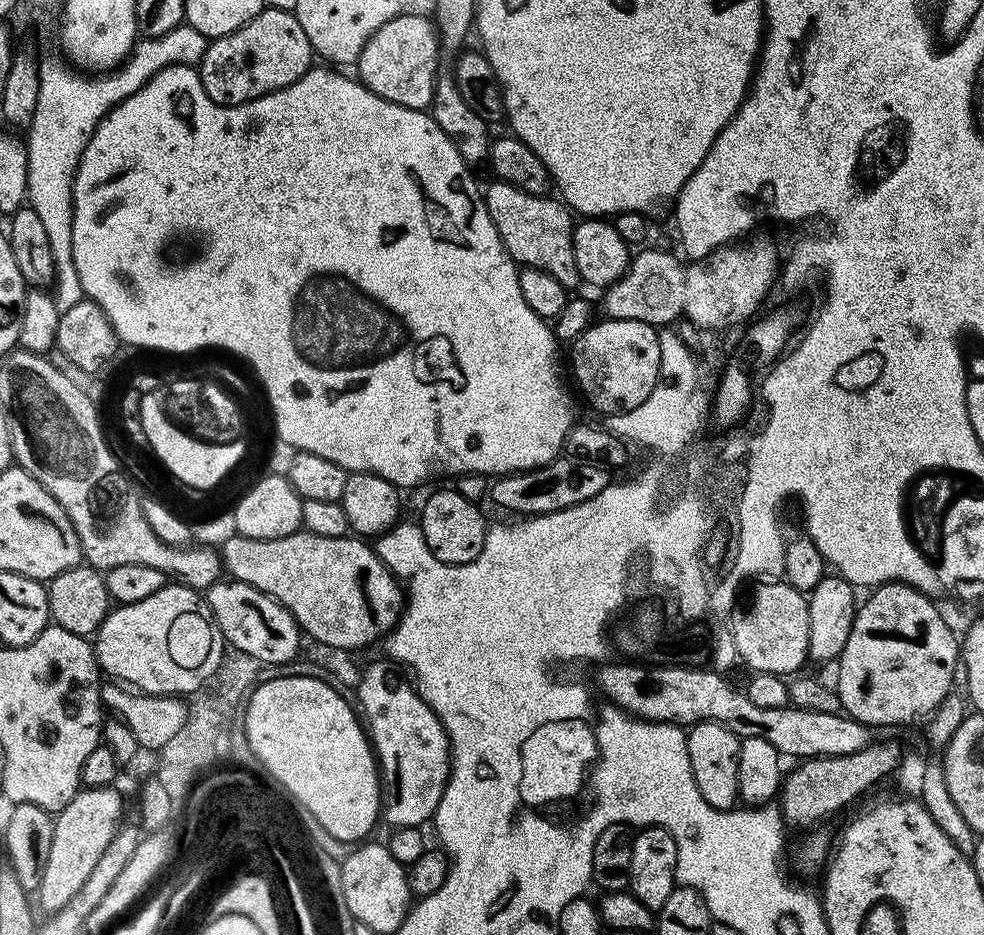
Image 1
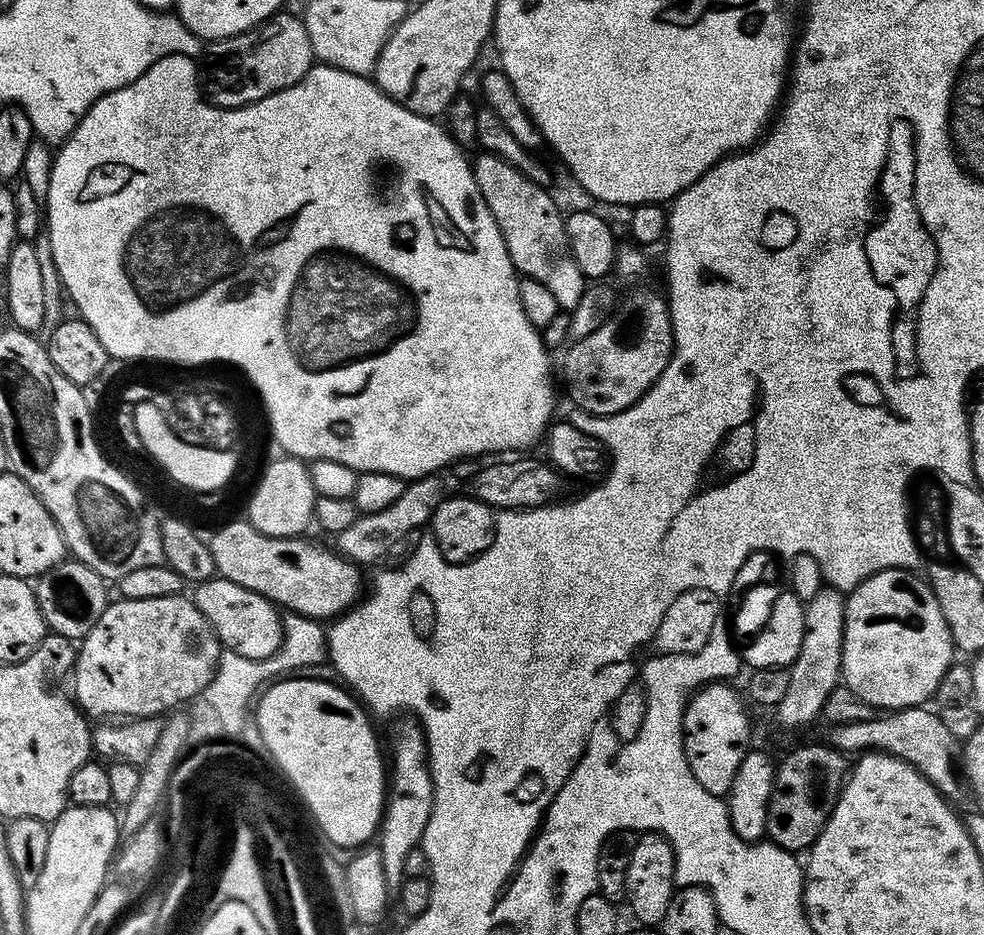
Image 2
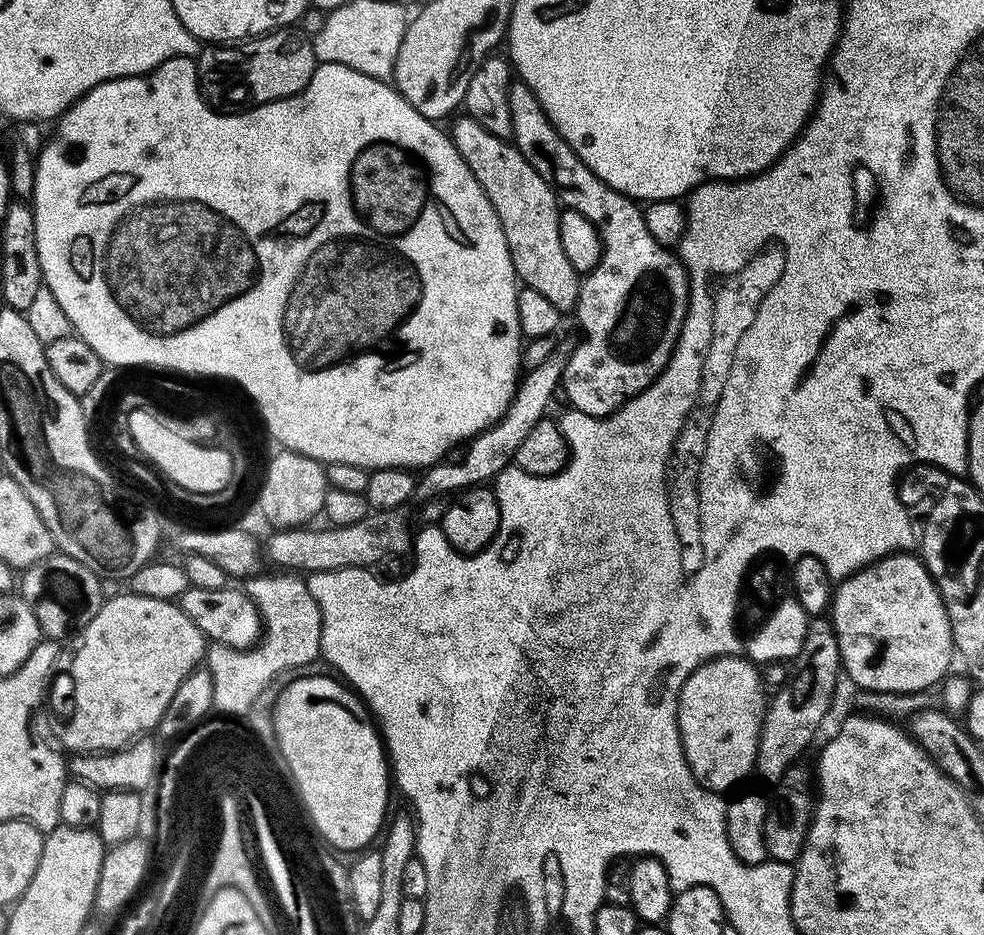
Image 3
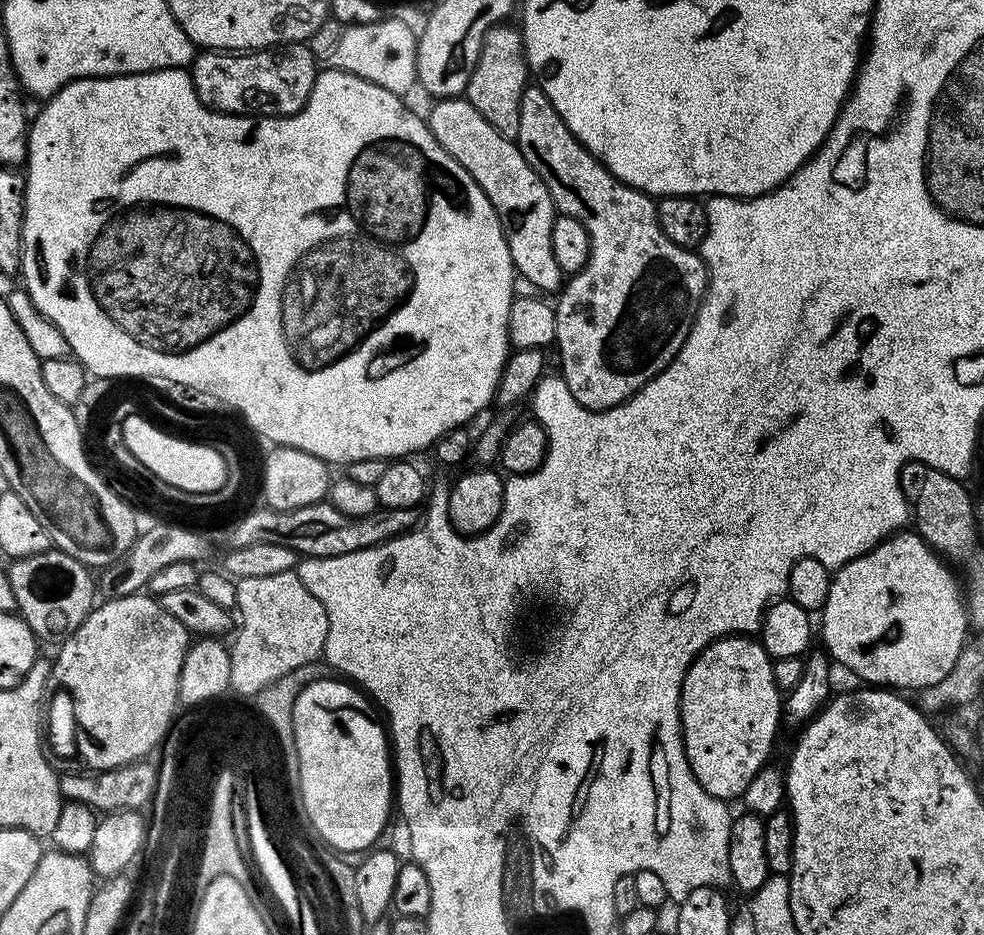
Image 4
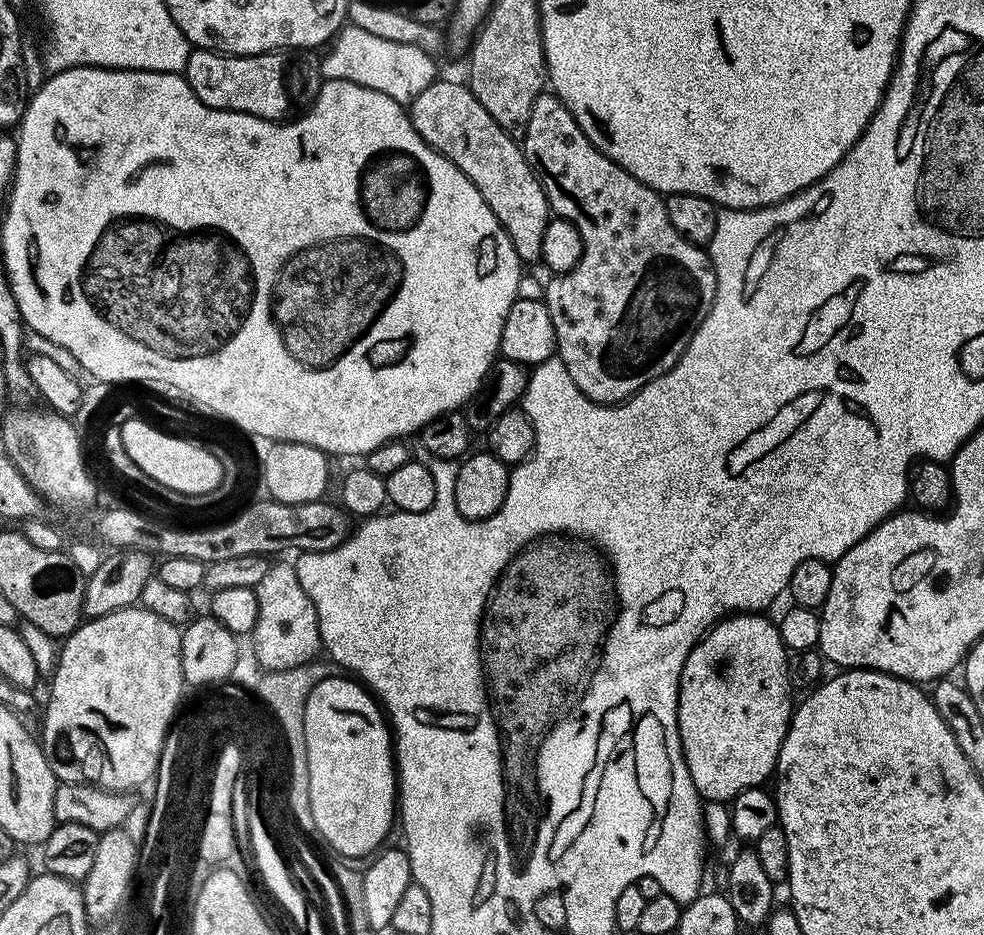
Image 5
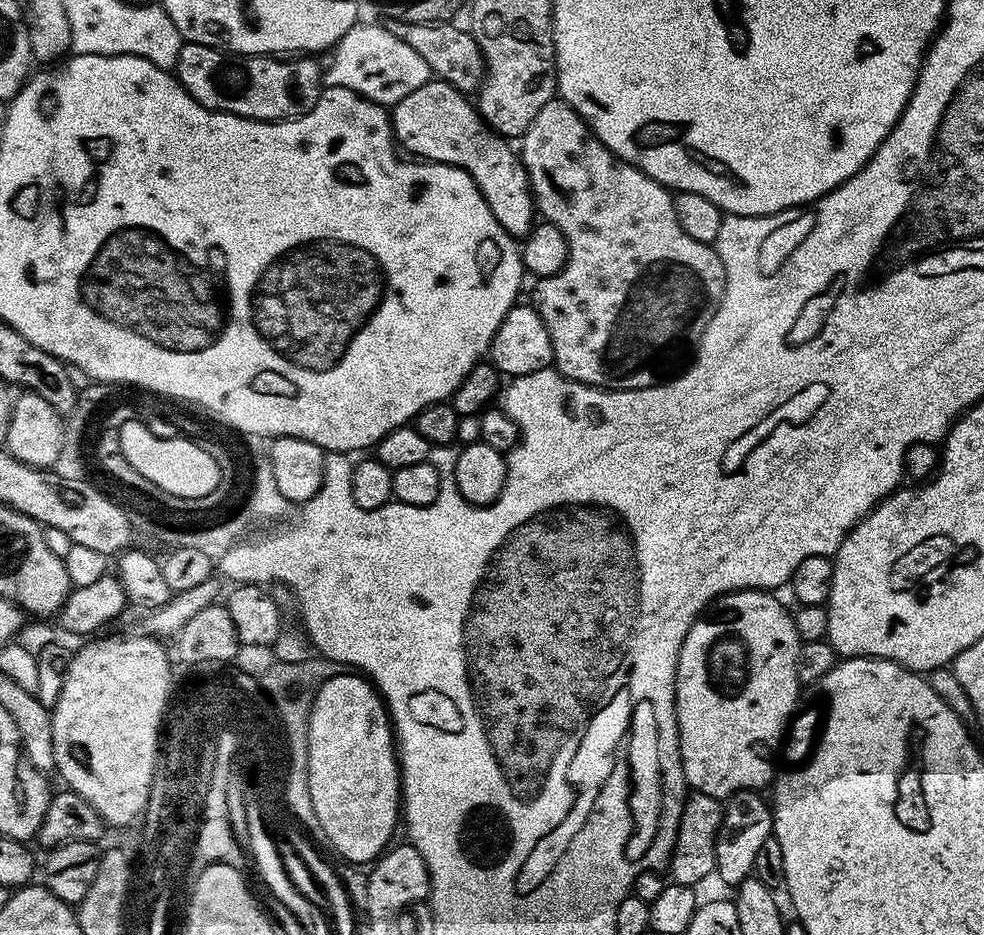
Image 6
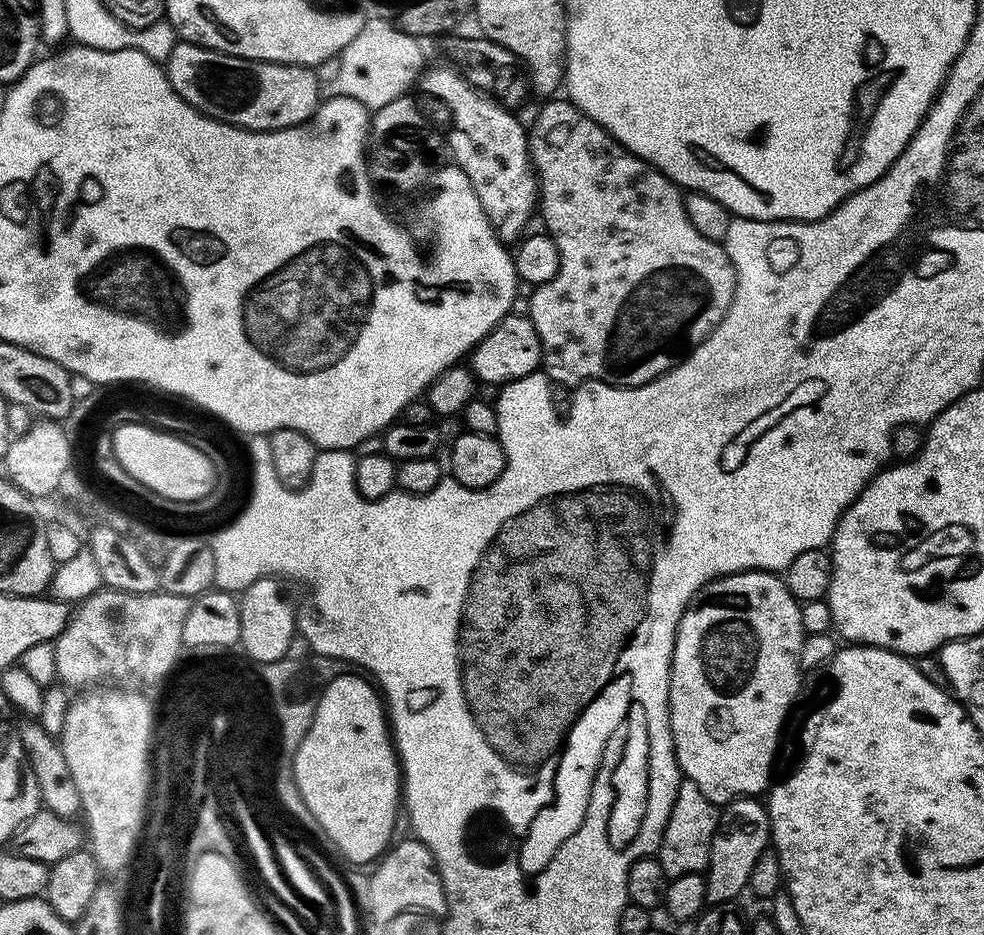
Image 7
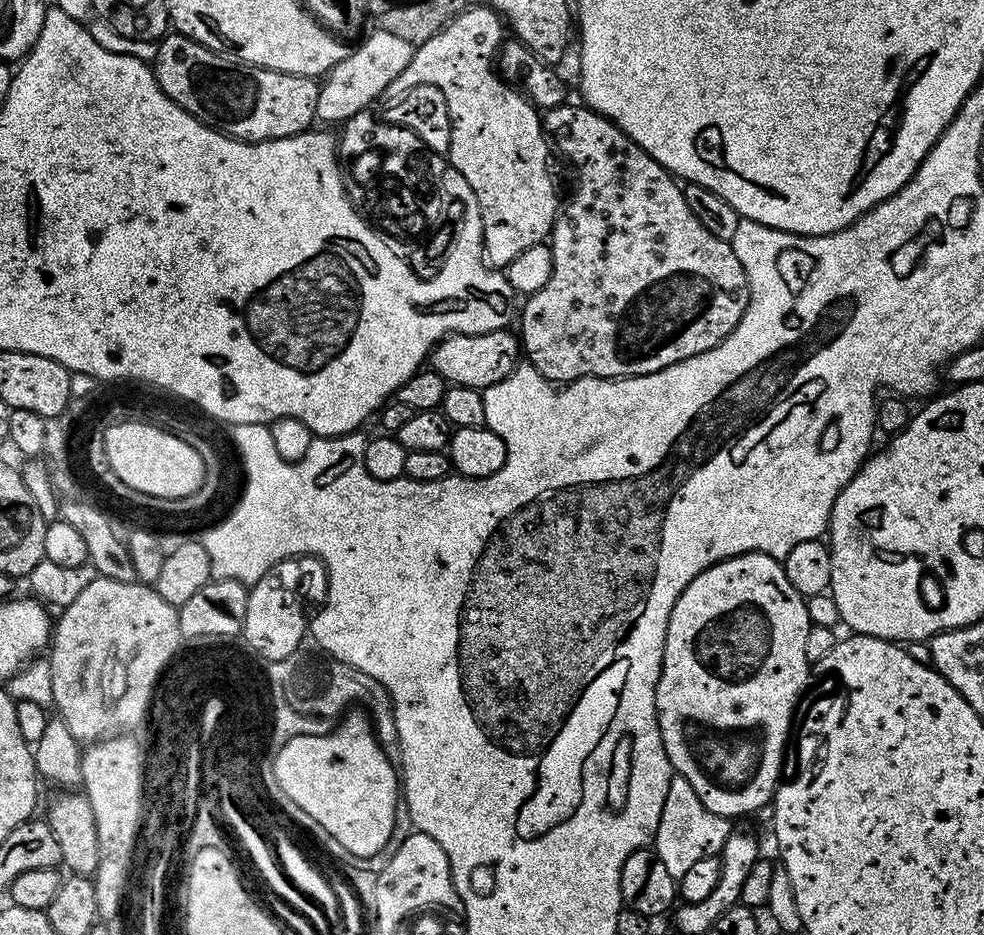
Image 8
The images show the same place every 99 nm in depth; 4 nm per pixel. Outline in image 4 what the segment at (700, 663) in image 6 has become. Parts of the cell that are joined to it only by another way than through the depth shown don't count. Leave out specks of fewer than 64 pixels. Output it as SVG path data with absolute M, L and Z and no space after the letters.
M748 634L723 636L708 648L703 648L690 667L680 691L680 735L684 738L684 753L690 762L694 778L714 798L725 802L743 797L746 786L754 782L758 770L769 763L768 755L776 744L776 731L782 720L782 693L776 685L772 669L774 661L759 639Z

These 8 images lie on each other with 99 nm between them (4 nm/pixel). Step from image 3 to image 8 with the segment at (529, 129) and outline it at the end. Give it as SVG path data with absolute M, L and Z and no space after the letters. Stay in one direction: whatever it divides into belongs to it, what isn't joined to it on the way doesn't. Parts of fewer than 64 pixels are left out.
M565 102L559 104L556 108L549 108L543 113L542 123L545 133L556 148L576 167L576 189L572 192L572 197L568 200L568 205L563 205L562 211L557 215L550 233L550 247L552 250L552 273L550 274L550 282L546 282L546 286L542 290L538 290L533 296L527 297L523 301L524 309L519 309L518 324L520 320L520 328L518 327L518 335L522 345L523 355L526 357L527 363L538 370L538 374L542 374L548 380L553 382L571 382L581 380L587 376L602 376L605 378L623 378L625 376L645 376L646 374L654 374L660 372L666 366L674 366L678 362L682 362L686 358L694 358L694 354L702 354L706 350L710 350L714 346L718 346L722 342L722 338L726 338L726 334L730 334L734 330L734 326L738 326L738 322L742 318L742 314L748 305L748 283L746 282L746 270L742 270L742 262L738 262L738 254L734 254L731 243L722 238L714 238L714 234L710 234L710 230L706 230L706 226L702 226L702 222L698 222L698 218L694 218L690 206L686 206L686 198L684 197L683 187L674 179L671 172L665 170L658 162L654 162L654 158L650 158L650 154L646 154L646 150L642 150L642 146L638 146L638 142L631 140L624 131L612 120L605 118L600 112L595 112L593 108L585 106L583 103L571 104Z

